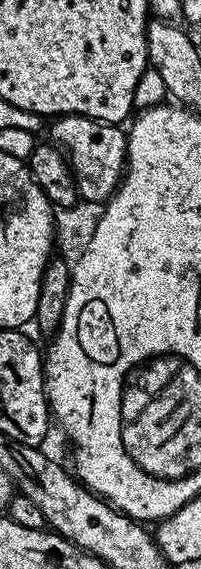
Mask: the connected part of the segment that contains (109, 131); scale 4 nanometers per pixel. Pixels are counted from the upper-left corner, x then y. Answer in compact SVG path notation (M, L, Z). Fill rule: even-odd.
M60 116L51 124L54 125L50 128L49 139L66 153L77 195L90 204L109 200L118 191L126 170L127 133L117 124L87 116Z

